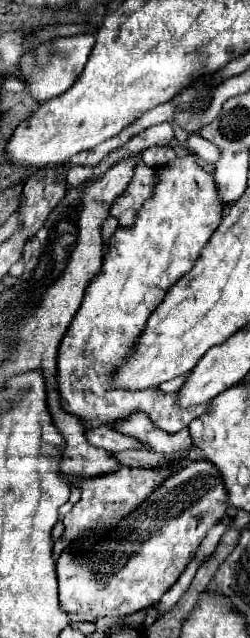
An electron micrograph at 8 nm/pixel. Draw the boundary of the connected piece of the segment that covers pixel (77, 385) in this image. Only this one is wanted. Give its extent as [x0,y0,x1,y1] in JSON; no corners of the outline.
[58,155,222,435]

